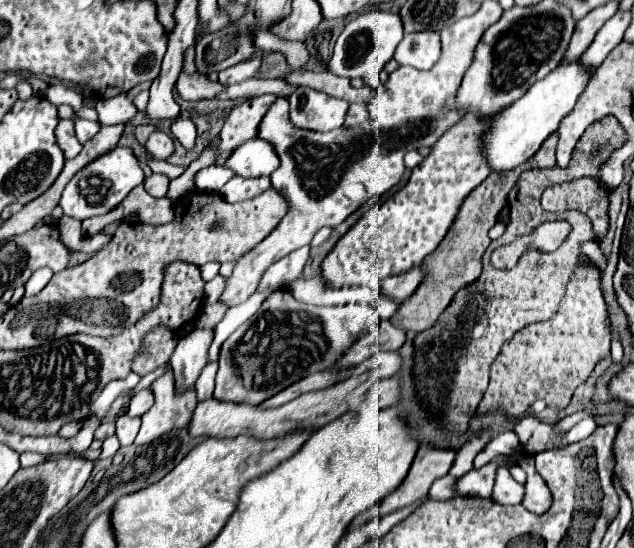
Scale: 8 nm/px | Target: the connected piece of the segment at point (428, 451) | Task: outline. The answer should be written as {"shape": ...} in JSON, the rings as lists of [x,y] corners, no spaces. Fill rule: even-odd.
{"shape":[[[420,445],[408,477],[394,493],[390,493],[384,501],[378,503],[378,515],[382,517],[390,511],[412,505],[414,501],[428,495],[430,485],[448,473],[454,457],[456,451],[452,449],[434,449],[430,445]]]}

